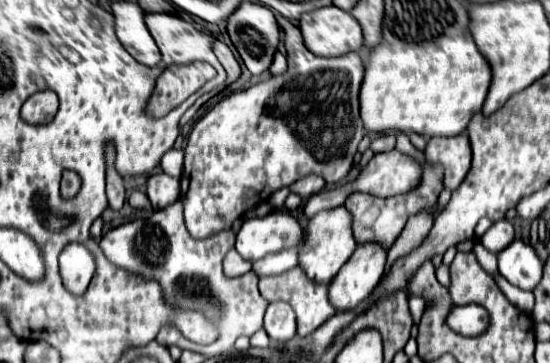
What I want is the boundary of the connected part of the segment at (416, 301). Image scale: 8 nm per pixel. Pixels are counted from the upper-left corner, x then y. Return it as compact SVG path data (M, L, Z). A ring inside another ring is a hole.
M410 294L410 312L412 312L412 318L414 318L414 322L418 324L420 322L420 318L422 318L422 306L424 306L424 302L422 302L422 298L420 296L414 296L414 294Z

